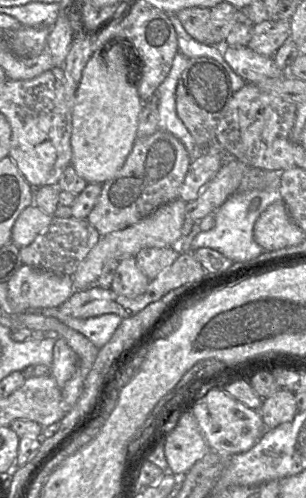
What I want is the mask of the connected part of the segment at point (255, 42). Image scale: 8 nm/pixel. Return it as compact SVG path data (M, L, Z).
M290 20L263 21L254 25L247 47L263 56L273 57L290 38Z

